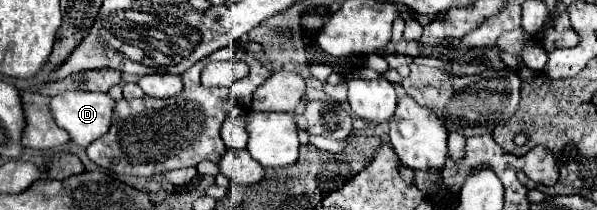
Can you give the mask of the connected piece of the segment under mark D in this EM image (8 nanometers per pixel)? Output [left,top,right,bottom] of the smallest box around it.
[49,91,115,147]

